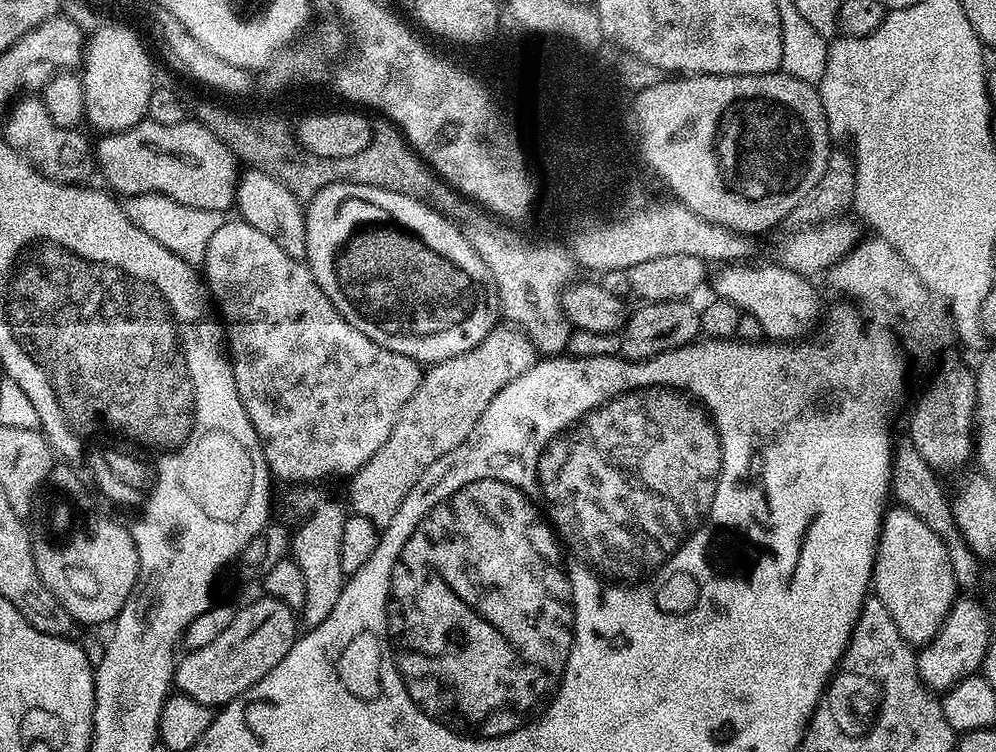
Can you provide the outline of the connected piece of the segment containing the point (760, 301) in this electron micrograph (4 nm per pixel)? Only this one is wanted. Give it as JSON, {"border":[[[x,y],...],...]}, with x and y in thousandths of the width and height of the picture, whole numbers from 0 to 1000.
{"border":[[[732,348],[720,355],[715,383],[720,395],[737,402],[744,415],[757,418],[765,432],[768,448],[775,455],[799,455],[810,448],[811,441],[825,420],[823,394],[812,368],[797,359],[789,359],[782,348],[755,351],[756,348]]]}

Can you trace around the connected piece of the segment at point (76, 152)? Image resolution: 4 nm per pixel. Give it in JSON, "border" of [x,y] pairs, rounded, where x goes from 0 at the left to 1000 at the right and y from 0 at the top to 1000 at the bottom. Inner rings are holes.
{"border":[[[28,125],[17,132],[7,150],[2,184],[23,213],[30,215],[46,237],[59,245],[84,245],[94,234],[94,197],[83,181],[83,174],[63,170],[46,152],[43,132],[36,125]]]}

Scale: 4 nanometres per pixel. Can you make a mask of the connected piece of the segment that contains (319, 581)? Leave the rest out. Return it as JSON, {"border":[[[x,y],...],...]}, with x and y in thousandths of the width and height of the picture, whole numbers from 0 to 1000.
{"border":[[[305,649],[297,661],[294,662],[293,670],[301,681],[309,681],[309,688],[298,699],[297,707],[291,713],[291,739],[297,746],[299,758],[303,758],[303,769],[307,769],[307,801],[303,810],[303,824],[309,828],[310,836],[318,835],[323,826],[331,816],[331,811],[335,811],[335,801],[339,801],[339,795],[345,783],[346,765],[343,758],[343,699],[345,698],[345,688],[347,676],[344,669],[340,670],[333,660],[328,660],[325,654],[320,654],[317,649]]]}

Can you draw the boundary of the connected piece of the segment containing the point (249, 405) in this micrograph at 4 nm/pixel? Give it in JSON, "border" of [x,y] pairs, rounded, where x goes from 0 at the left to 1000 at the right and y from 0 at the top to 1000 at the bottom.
{"border":[[[240,290],[226,291],[221,305],[215,310],[215,316],[211,316],[211,327],[207,327],[203,367],[227,438],[227,463],[235,492],[235,513],[239,513],[239,529],[243,529],[243,540],[247,540],[247,551],[251,551],[251,561],[259,577],[269,625],[274,634],[278,640],[290,638],[293,644],[313,644],[316,638],[329,638],[332,633],[349,636],[354,628],[367,620],[367,614],[371,614],[371,609],[376,609],[376,602],[384,594],[384,588],[392,582],[396,561],[402,555],[402,543],[408,540],[416,519],[420,519],[424,499],[422,480],[388,465],[380,460],[380,455],[367,449],[363,439],[351,434],[351,428],[347,428],[347,423],[343,423],[341,414],[333,406],[331,396],[327,396],[305,346],[291,343],[291,338],[287,338],[287,332],[283,332],[283,327],[279,327],[275,316],[267,316],[263,306],[255,306],[255,301]]]}

